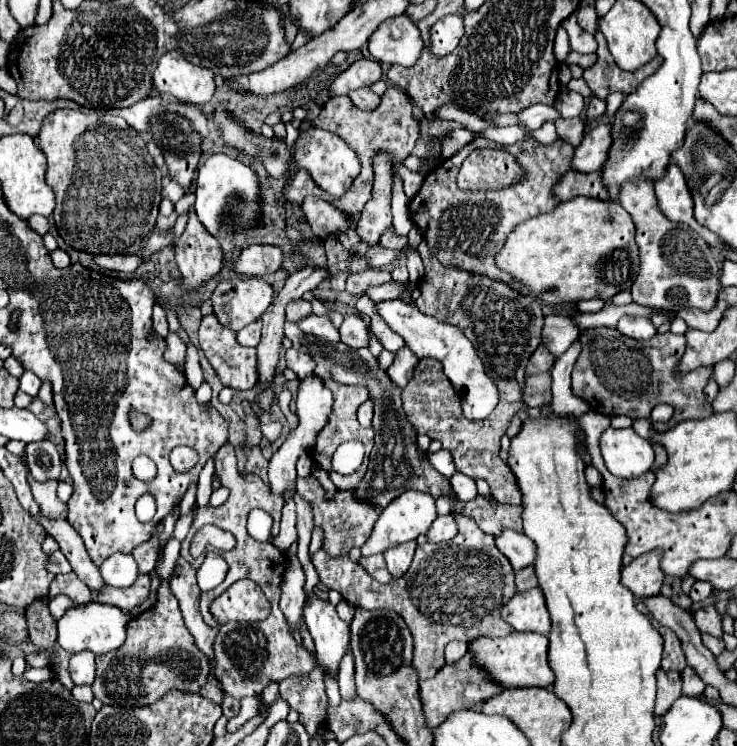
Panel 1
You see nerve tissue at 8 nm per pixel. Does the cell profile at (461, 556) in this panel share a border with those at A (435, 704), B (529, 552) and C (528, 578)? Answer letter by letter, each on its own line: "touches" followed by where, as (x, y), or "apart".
A: touches (434, 674)
B: touches (503, 554)
C: touches (515, 582)

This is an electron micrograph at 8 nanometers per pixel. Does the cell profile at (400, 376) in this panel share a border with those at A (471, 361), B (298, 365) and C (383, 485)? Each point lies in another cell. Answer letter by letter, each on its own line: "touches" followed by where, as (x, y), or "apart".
A: touches (412, 351)
B: apart
C: touches (391, 380)

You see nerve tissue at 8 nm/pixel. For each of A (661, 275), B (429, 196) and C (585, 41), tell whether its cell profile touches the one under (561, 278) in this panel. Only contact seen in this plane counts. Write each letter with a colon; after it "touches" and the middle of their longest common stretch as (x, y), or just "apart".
A: touches (634, 239)
B: touches (505, 241)
C: apart

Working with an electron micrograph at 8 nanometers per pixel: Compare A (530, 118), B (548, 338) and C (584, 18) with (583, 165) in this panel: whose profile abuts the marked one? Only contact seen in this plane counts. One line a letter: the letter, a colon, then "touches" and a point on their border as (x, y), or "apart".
A: apart
B: apart
C: apart

